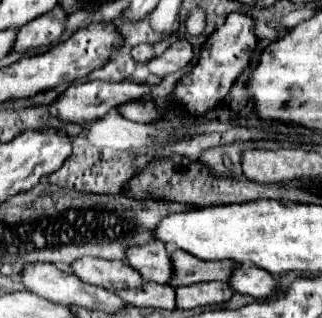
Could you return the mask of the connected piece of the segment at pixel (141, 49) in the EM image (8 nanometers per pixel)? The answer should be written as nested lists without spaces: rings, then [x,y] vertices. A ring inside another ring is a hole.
[[[139,44],[131,50],[131,54],[137,62],[149,62],[151,58],[155,58],[155,50],[153,50],[151,44]]]

